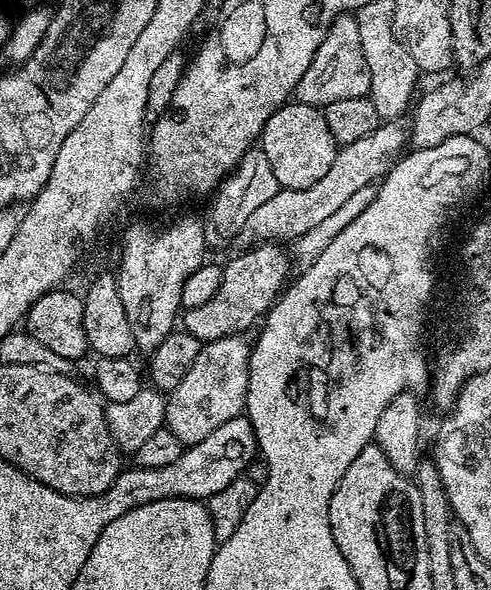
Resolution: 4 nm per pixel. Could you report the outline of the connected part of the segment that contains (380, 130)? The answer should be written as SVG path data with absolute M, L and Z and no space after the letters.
M397 120L382 121L375 132L371 132L371 136L362 136L360 140L355 140L355 144L340 147L335 160L331 160L327 176L315 180L311 188L278 188L275 196L271 196L271 200L265 201L260 208L255 208L247 224L243 224L239 235L240 245L252 248L258 244L285 244L285 241L296 240L303 236L303 232L315 228L325 217L339 212L339 207L354 192L359 192L359 188L380 183L406 149L407 130L401 124Z

